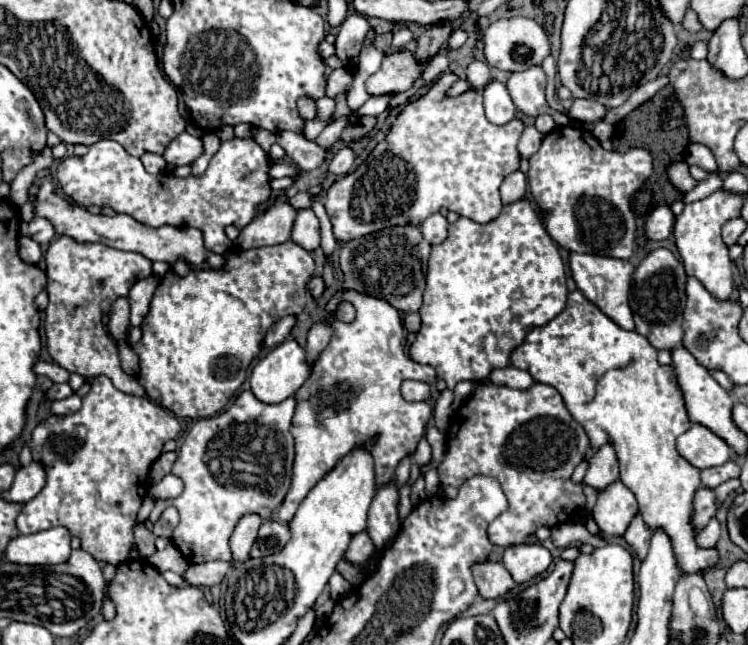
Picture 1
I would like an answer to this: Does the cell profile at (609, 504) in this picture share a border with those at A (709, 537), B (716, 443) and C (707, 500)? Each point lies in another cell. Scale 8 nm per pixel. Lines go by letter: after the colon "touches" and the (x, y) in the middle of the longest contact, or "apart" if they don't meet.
A: apart
B: apart
C: apart

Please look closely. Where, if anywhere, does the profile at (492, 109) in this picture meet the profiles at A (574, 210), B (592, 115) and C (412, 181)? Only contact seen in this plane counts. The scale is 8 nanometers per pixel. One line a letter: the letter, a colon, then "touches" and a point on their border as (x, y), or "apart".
A: apart
B: apart
C: touches (486, 117)

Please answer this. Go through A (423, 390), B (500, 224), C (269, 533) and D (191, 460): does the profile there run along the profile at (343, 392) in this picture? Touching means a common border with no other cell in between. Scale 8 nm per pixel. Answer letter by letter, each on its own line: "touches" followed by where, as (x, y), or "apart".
A: touches (416, 380)
B: touches (421, 363)
C: touches (281, 520)
D: touches (294, 454)

